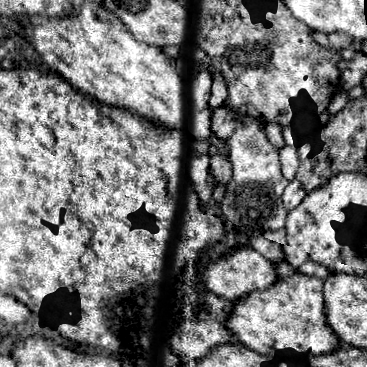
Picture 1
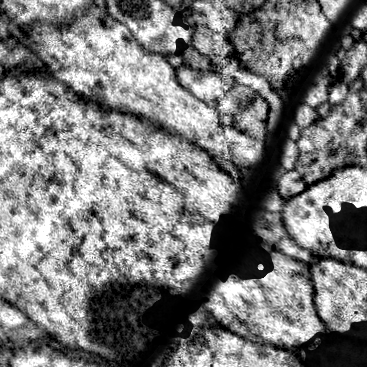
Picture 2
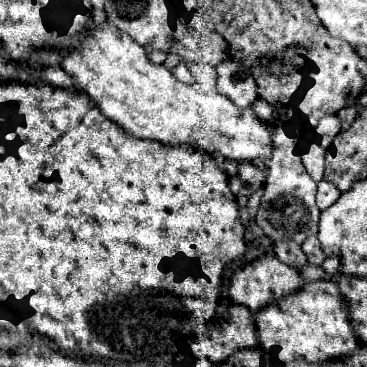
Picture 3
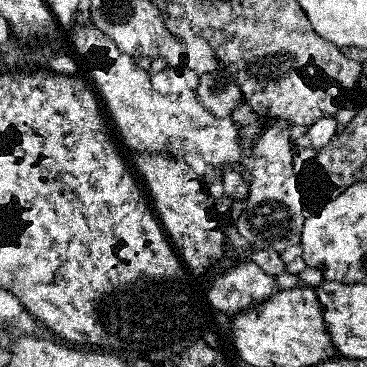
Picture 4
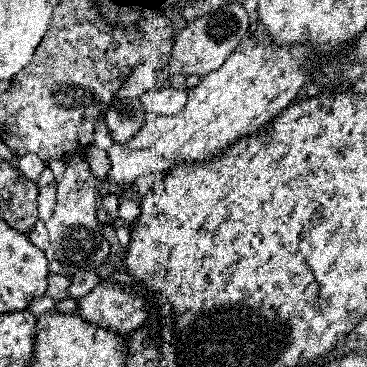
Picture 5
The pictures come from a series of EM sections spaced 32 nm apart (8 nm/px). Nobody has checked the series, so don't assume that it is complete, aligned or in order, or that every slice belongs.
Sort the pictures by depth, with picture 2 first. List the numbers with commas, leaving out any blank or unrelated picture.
2, 1, 5, 4, 3

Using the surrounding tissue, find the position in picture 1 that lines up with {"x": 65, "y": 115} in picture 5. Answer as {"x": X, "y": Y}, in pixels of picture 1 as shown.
{"x": 258, "y": 72}

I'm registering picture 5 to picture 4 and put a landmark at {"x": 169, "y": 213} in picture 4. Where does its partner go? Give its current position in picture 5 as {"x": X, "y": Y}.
{"x": 176, "y": 234}

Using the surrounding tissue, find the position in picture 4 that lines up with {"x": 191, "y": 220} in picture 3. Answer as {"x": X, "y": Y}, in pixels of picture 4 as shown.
{"x": 176, "y": 228}

